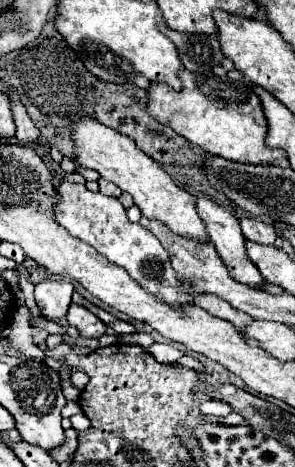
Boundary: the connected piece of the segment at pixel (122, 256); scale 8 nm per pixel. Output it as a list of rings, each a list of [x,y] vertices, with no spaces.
[[[62,182],[58,186],[58,194],[60,200],[54,204],[54,218],[60,226],[64,226],[82,242],[94,246],[110,262],[126,268],[128,274],[136,282],[140,282],[140,286],[144,286],[148,292],[156,294],[170,306],[190,304],[190,298],[184,298],[184,294],[180,294],[180,282],[176,282],[174,270],[168,262],[168,254],[158,238],[154,238],[144,226],[130,222],[118,198],[106,196],[102,192],[90,192],[84,184],[72,182]]]

